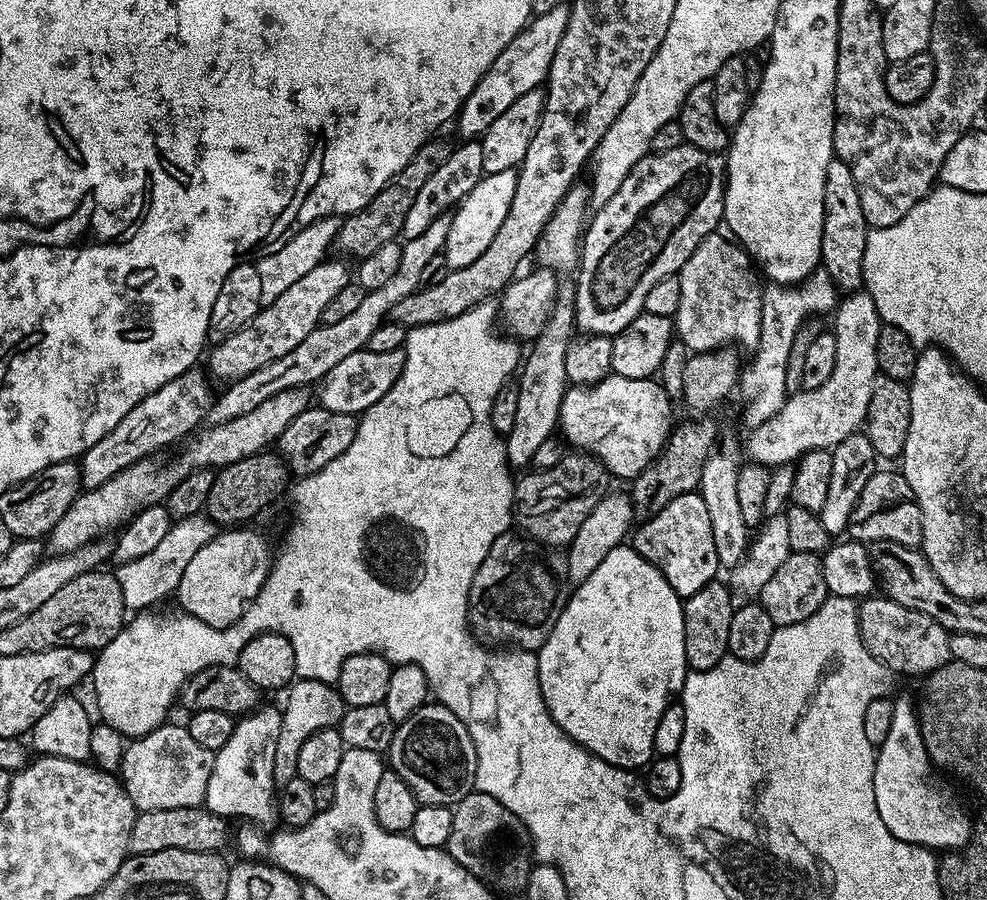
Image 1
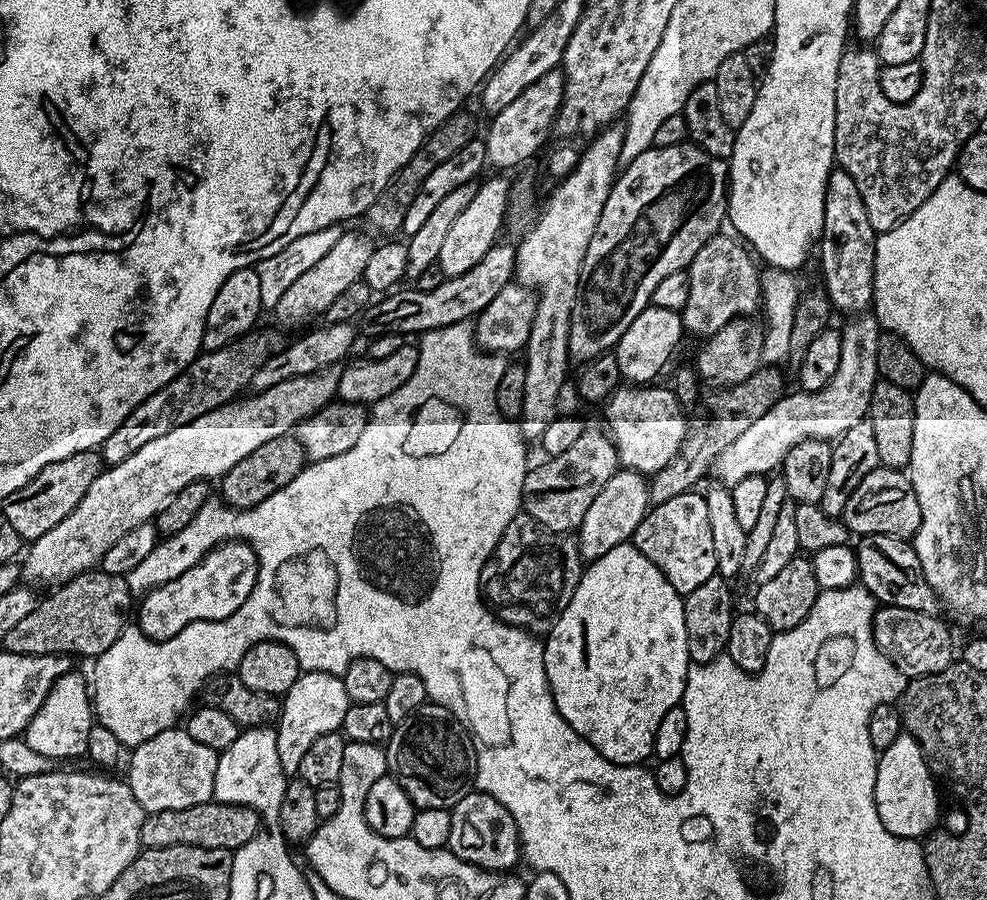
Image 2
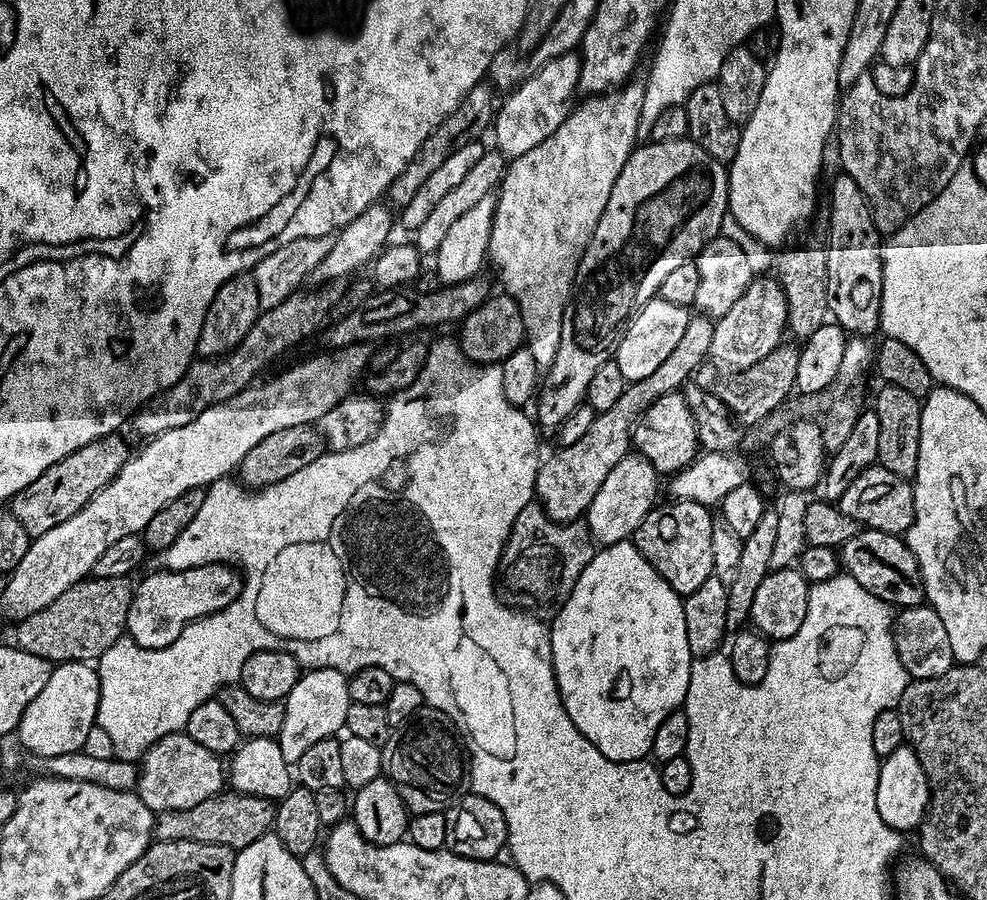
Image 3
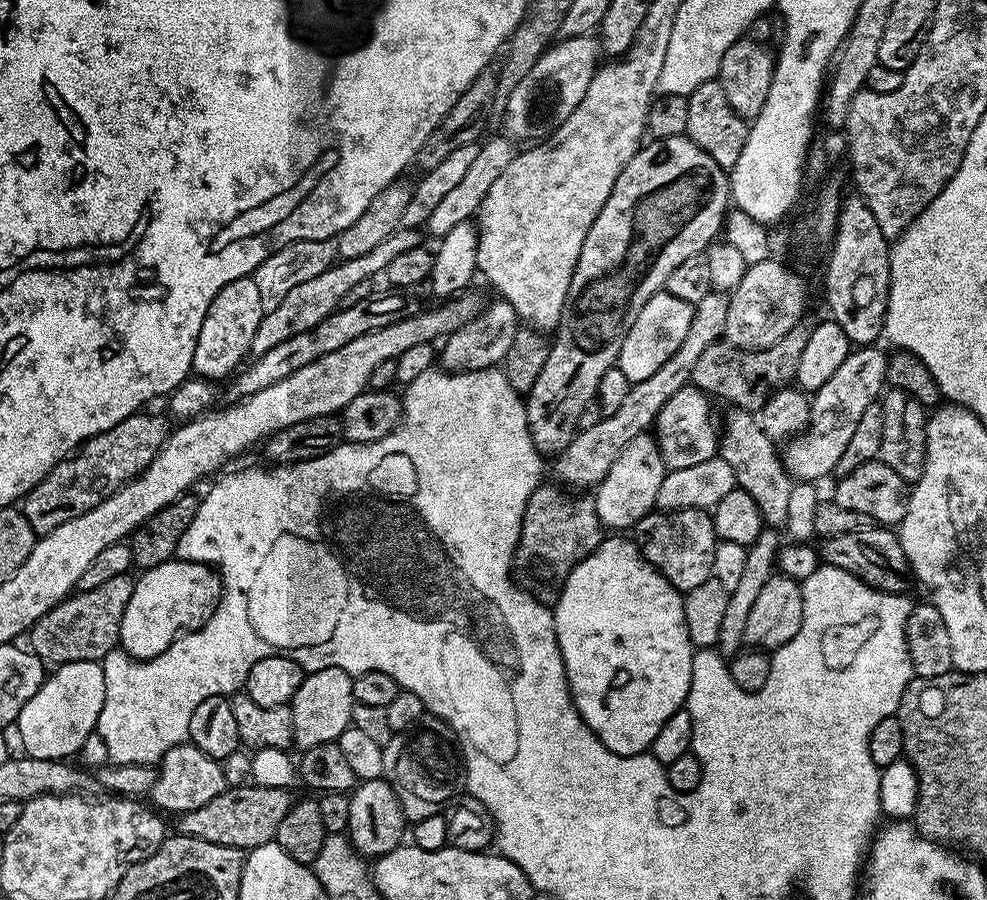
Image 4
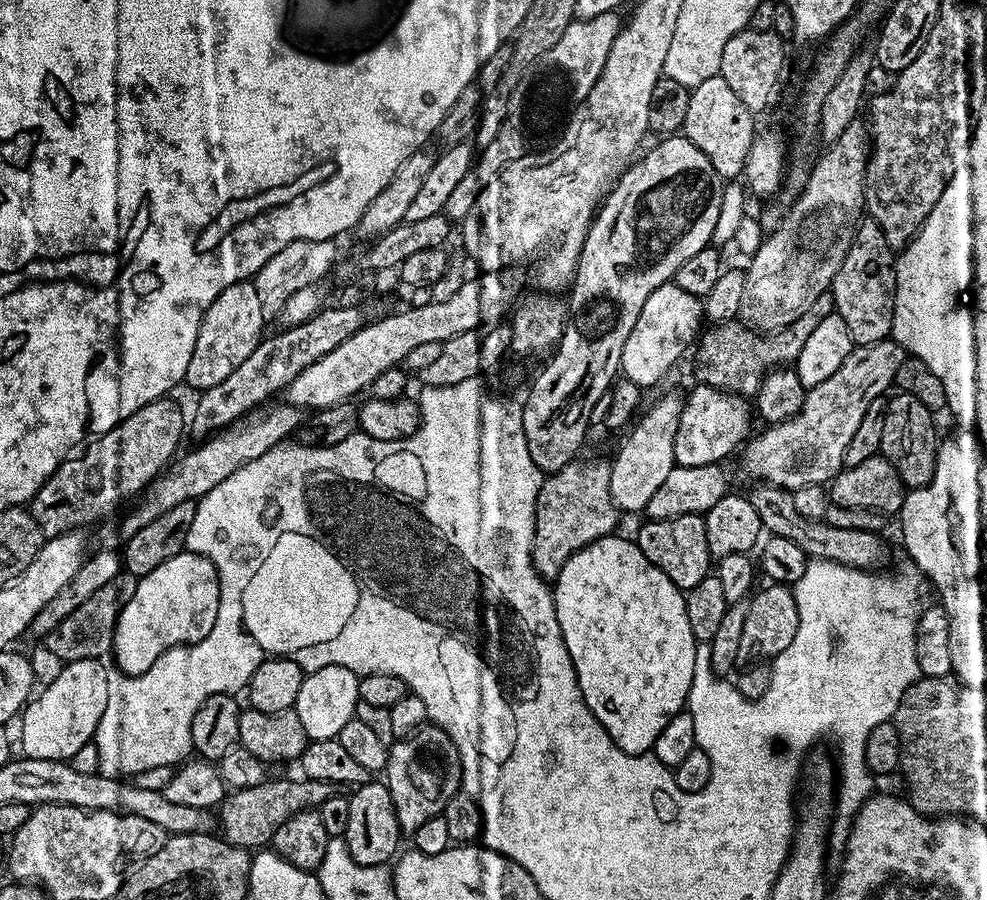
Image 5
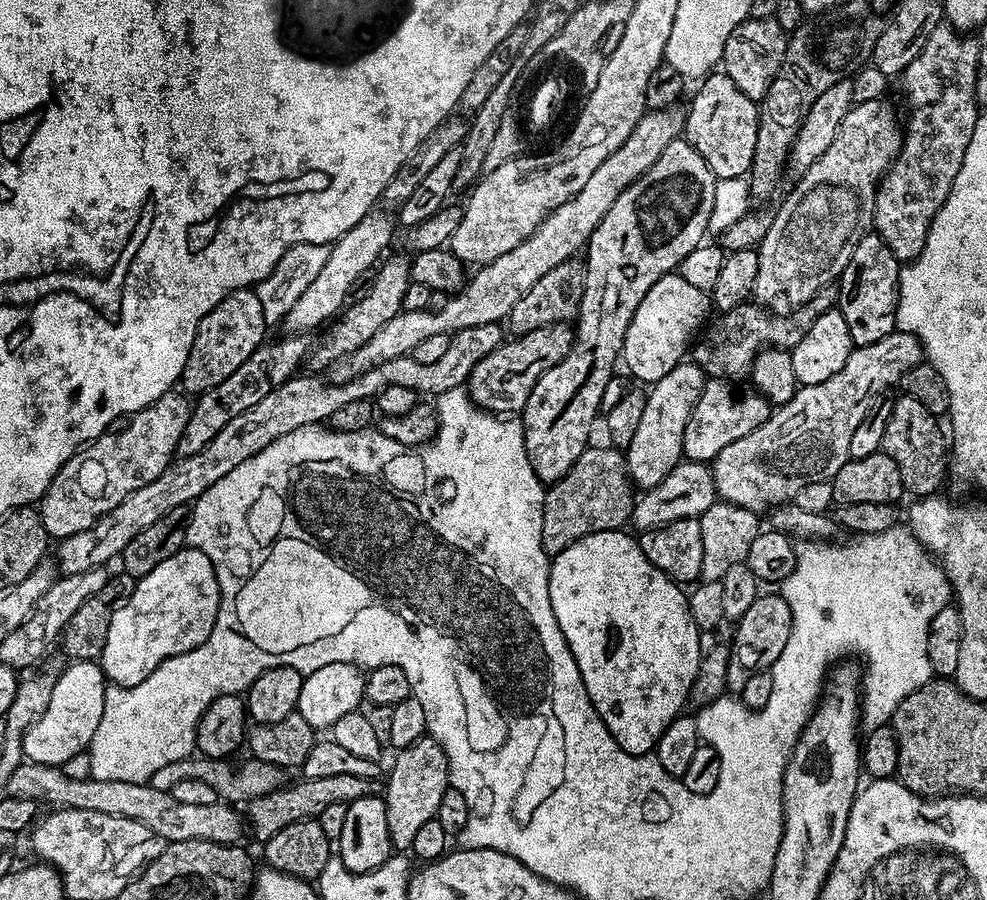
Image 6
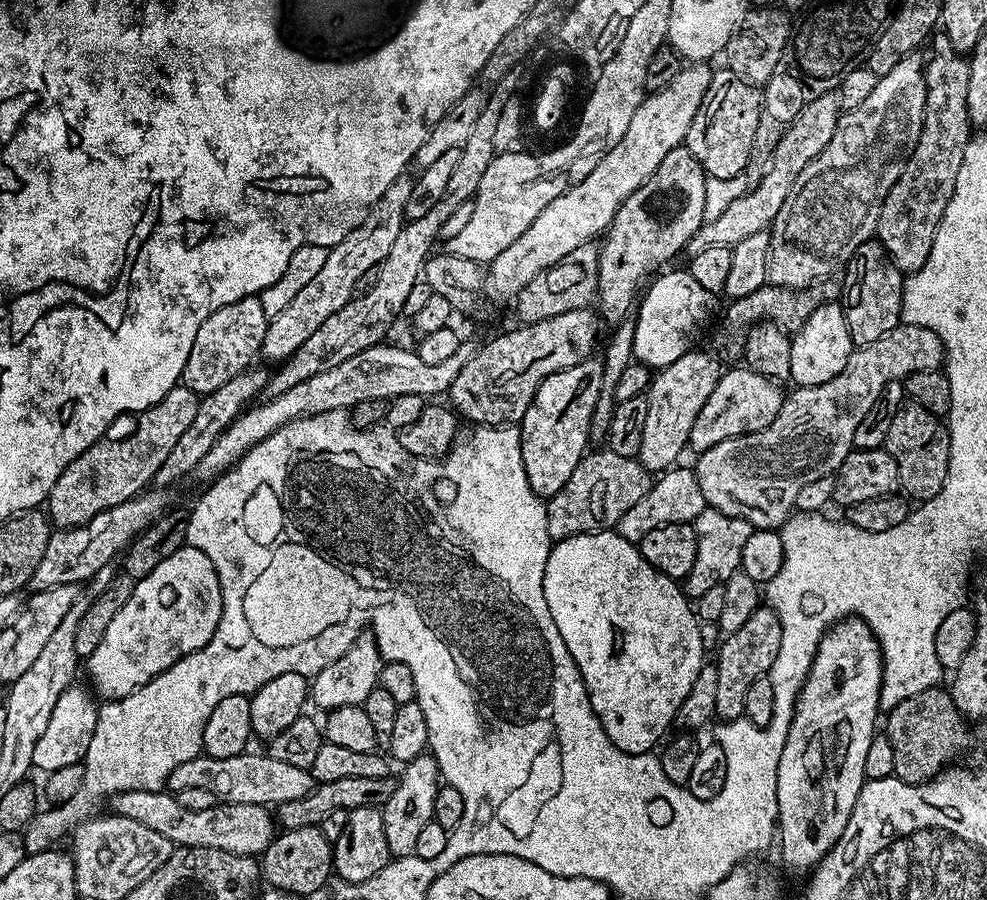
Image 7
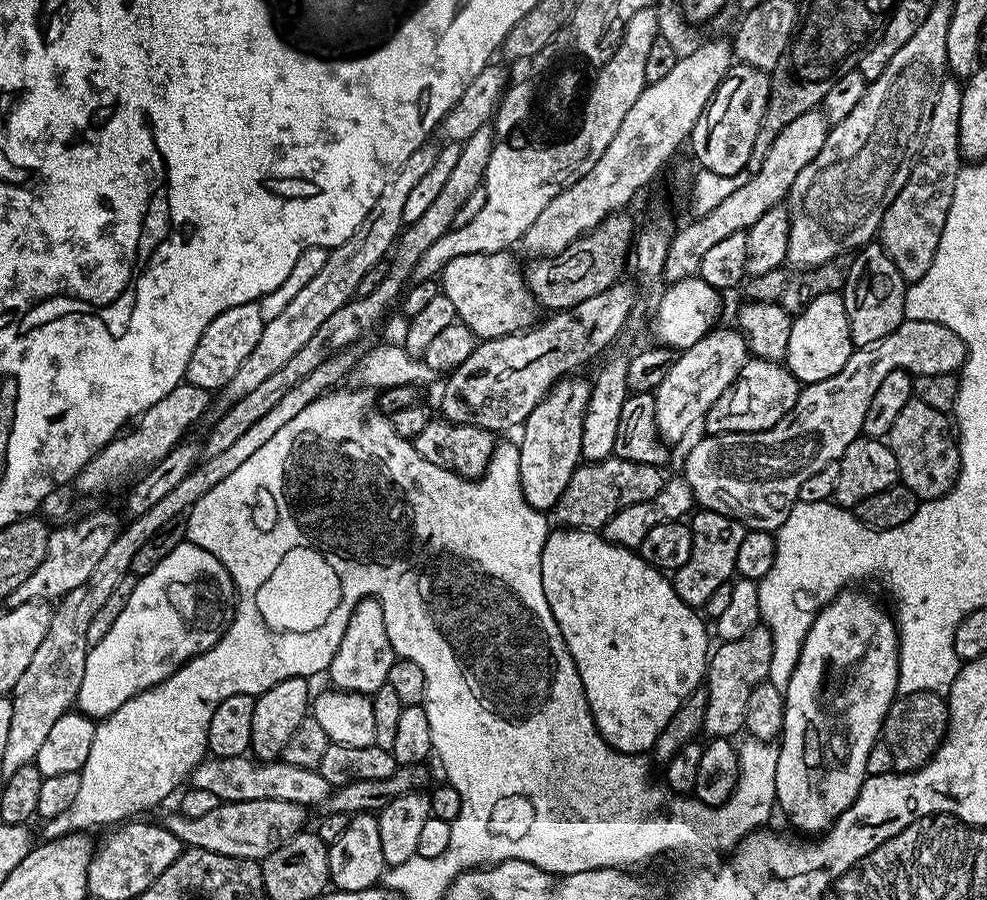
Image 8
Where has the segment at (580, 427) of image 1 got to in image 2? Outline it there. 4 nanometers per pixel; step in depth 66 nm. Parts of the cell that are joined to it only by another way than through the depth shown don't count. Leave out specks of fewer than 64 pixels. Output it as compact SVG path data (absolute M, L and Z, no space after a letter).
M621 386L603 405L608 419L606 431L612 437L621 465L629 472L651 474L662 470L680 452L686 434L685 409L671 387Z

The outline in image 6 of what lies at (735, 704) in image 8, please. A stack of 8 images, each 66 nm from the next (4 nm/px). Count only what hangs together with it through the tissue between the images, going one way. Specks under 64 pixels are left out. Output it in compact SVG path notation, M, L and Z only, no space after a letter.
M768 590L756 596L753 604L747 608L746 614L742 614L742 618L735 621L736 633L730 637L732 645L730 668L726 670L729 693L739 694L742 686L746 686L750 674L769 671L778 654L782 654L782 650L788 648L786 642L790 639L792 629L790 606L786 606L786 598L783 594L776 593L775 596L772 592L775 591Z

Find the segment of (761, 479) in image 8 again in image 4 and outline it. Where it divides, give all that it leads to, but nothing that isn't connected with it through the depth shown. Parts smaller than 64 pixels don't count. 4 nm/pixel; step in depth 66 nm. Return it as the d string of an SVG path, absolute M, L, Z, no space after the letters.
M860 346L849 351L846 362L842 362L842 366L838 366L838 370L834 370L831 378L811 397L807 428L799 435L793 435L787 441L788 449L785 452L783 449L782 452L784 468L789 476L800 482L820 482L823 476L833 475L836 472L838 458L842 458L842 454L846 451L850 437L853 436L866 406L877 403L878 397L885 391L888 356L880 353L878 349L879 347L876 346Z

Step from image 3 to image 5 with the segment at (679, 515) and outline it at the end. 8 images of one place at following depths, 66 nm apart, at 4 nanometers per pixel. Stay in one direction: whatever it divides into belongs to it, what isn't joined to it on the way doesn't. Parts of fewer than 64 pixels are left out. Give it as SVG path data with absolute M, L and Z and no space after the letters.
M694 513L682 514L678 518L666 518L665 520L643 521L644 525L634 533L636 545L674 582L681 590L687 590L698 586L702 578L710 575L710 569L714 564L714 557L710 554L710 546L706 546L706 522L703 515Z

